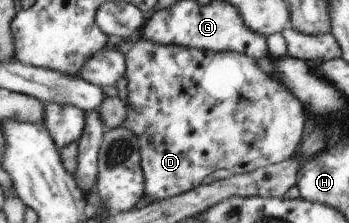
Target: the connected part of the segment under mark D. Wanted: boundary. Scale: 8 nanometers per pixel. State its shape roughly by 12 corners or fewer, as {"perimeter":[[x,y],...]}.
{"perimeter":[[125,52],[144,196],[297,154],[306,112],[257,61]]}

